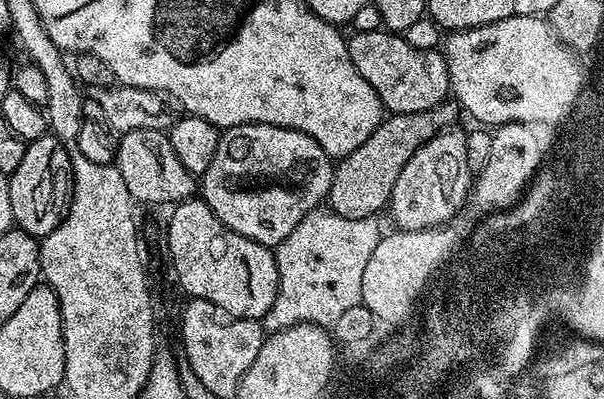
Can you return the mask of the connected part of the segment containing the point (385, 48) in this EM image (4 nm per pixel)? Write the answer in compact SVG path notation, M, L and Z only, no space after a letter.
M379 29L355 32L348 39L348 52L350 61L354 61L354 69L358 69L378 93L385 112L394 115L422 113L449 98L448 66L439 50L419 51L404 40L403 34Z

